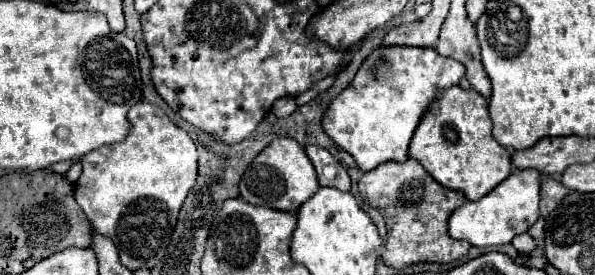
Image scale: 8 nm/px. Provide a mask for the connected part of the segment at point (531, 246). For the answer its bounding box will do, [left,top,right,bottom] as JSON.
[511,234,535,254]

